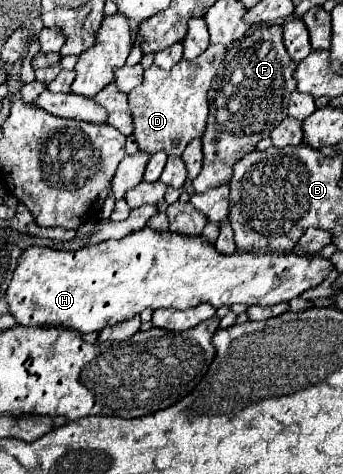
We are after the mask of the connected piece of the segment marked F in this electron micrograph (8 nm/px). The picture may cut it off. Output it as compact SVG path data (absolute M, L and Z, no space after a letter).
M279 23L263 25L227 49L225 65L217 69L209 89L209 119L201 137L205 157L201 173L193 179L195 193L229 183L233 165L243 155L255 151L257 143L269 137L271 129L287 117L285 101L297 85L293 81L293 69L295 61L283 45L283 25Z

